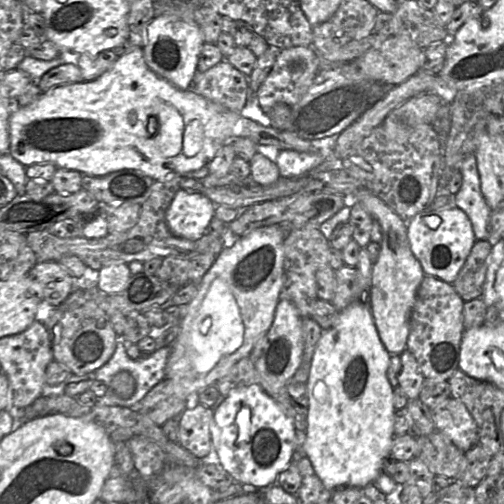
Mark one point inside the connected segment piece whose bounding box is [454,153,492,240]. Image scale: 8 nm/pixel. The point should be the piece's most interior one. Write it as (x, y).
(469, 198)

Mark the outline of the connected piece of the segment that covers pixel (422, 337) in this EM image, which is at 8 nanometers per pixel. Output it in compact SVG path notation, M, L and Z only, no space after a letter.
M424 275L410 316L406 350L416 359L424 378L448 380L458 369L459 352L464 332L464 301L451 283Z

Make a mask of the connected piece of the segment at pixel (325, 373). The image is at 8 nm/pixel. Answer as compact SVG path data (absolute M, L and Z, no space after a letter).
M366 246L361 247L357 269L365 279L367 301L355 301L339 311L333 325L322 330L306 381L308 406L303 448L316 475L332 491L374 483L395 436L393 388L387 379L391 354L379 338L369 305L372 267Z

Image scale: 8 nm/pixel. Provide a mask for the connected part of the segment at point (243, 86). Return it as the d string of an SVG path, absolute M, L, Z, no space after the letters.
M225 59L205 72L196 73L191 88L210 101L238 113L249 100L248 77Z

